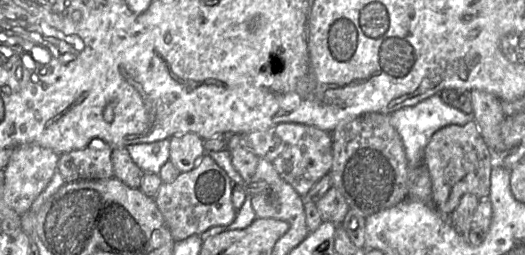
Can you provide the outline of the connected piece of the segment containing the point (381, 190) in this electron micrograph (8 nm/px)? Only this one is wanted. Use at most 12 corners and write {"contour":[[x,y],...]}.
{"contour":[[389,115],[331,132],[331,185],[363,217],[432,205]]}

